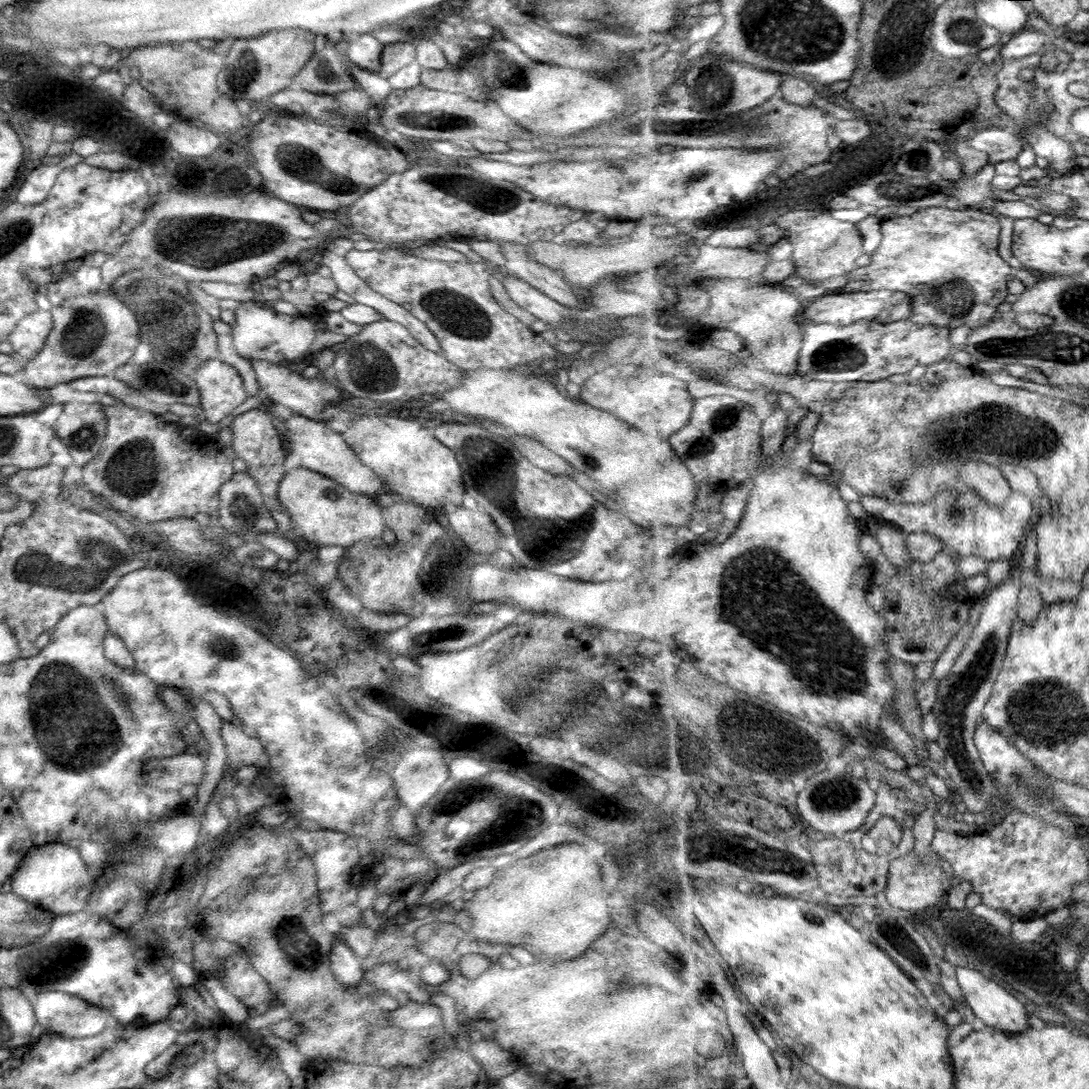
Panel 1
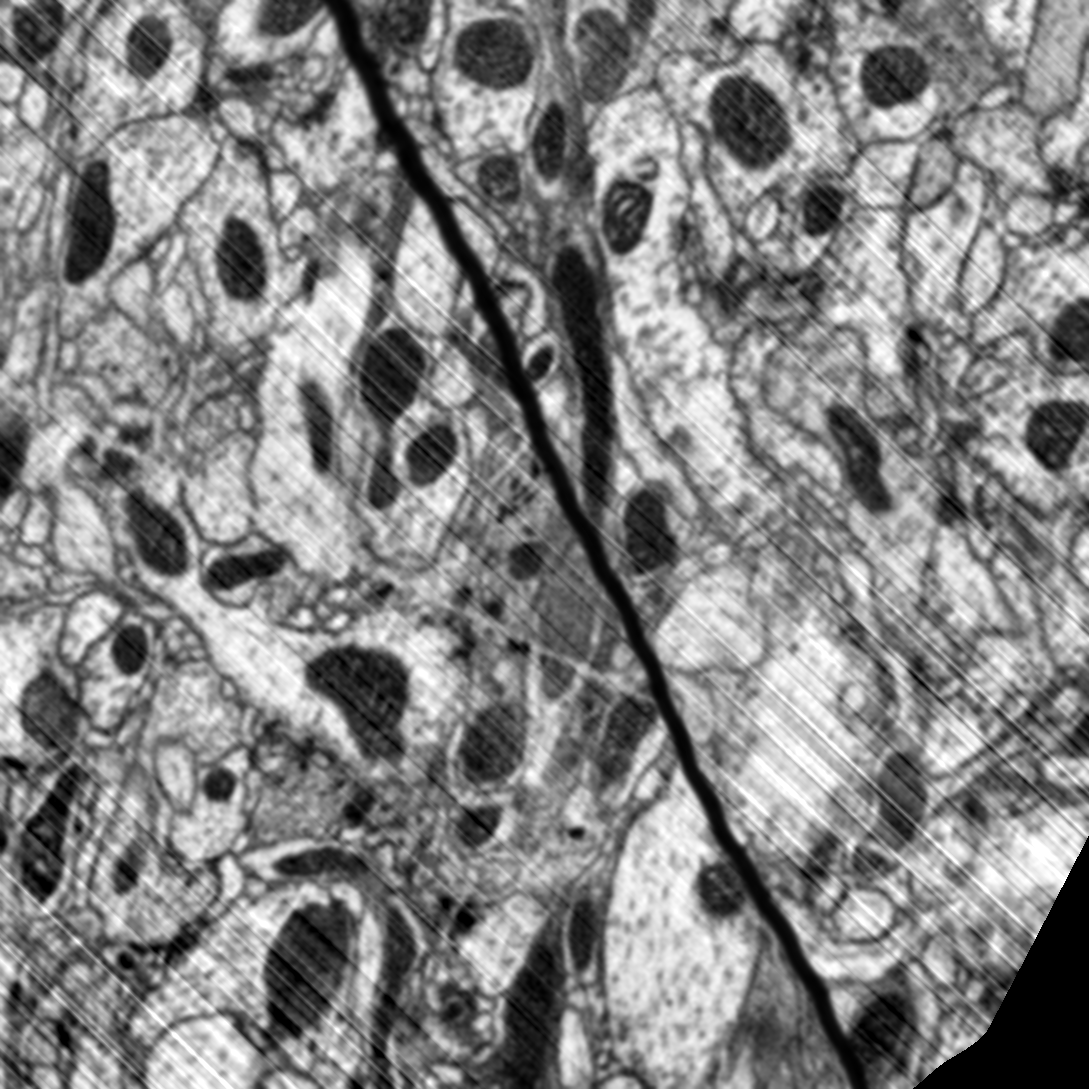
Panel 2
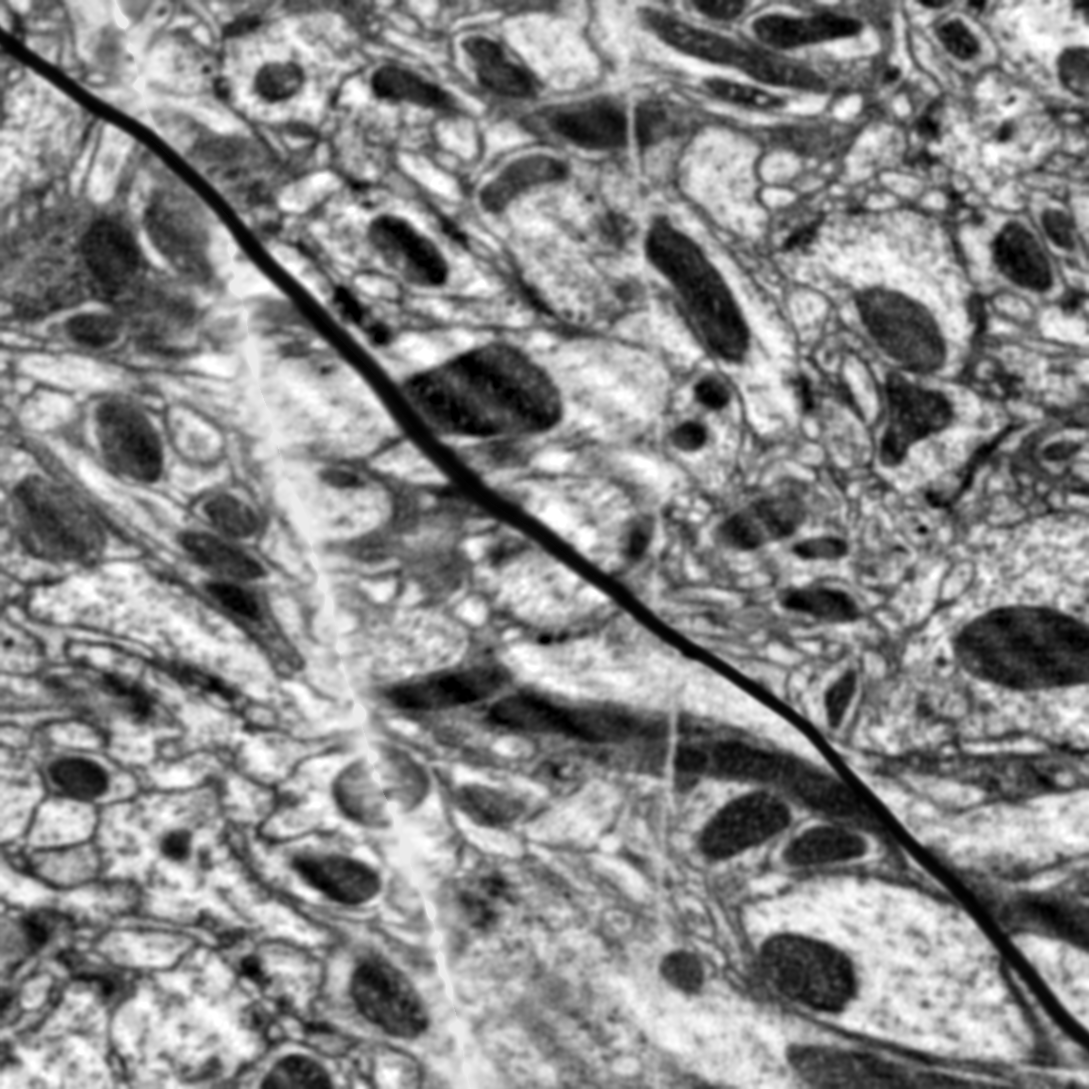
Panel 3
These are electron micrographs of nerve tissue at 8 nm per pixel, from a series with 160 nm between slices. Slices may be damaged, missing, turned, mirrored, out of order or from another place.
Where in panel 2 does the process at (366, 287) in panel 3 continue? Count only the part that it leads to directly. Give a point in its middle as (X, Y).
(287, 192)

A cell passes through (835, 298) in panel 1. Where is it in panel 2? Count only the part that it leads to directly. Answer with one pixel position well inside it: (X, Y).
(91, 616)

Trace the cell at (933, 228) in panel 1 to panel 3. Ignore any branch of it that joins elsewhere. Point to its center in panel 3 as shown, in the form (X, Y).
(898, 282)

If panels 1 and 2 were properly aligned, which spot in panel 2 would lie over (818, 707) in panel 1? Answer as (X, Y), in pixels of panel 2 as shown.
(435, 760)

